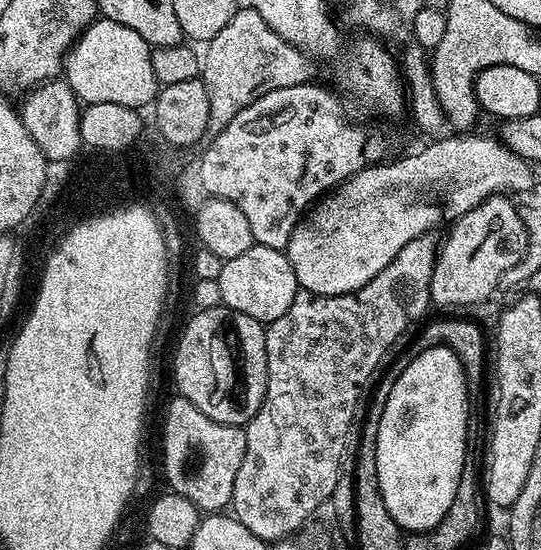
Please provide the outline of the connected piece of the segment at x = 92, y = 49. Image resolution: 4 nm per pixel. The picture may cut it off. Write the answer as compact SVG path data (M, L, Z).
M104 17L86 27L70 47L63 64L63 78L85 105L110 103L141 109L144 103L152 104L156 100L159 90L155 69L151 69L149 42L139 37L135 29Z

